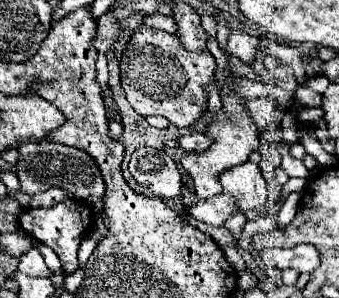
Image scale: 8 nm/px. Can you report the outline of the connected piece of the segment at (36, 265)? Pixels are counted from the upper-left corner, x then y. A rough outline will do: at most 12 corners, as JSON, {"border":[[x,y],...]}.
{"border":[[37,248],[21,256],[17,270],[27,276],[51,276]]}

